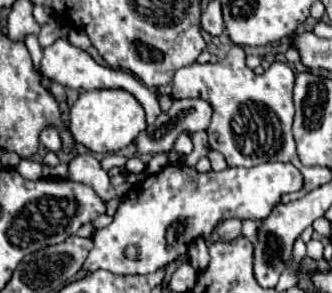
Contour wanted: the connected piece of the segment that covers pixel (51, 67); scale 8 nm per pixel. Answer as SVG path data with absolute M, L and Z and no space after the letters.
M57 40L55 44L51 44L49 48L43 50L43 60L41 60L41 74L67 86L67 88L73 88L73 90L107 90L124 89L131 92L143 106L145 110L147 124L153 124L157 120L157 116L161 114L161 108L159 108L159 100L157 100L157 94L151 92L147 86L143 86L141 80L137 80L131 72L123 72L123 70L113 70L109 66L101 66L97 64L85 50L73 46L69 40Z

